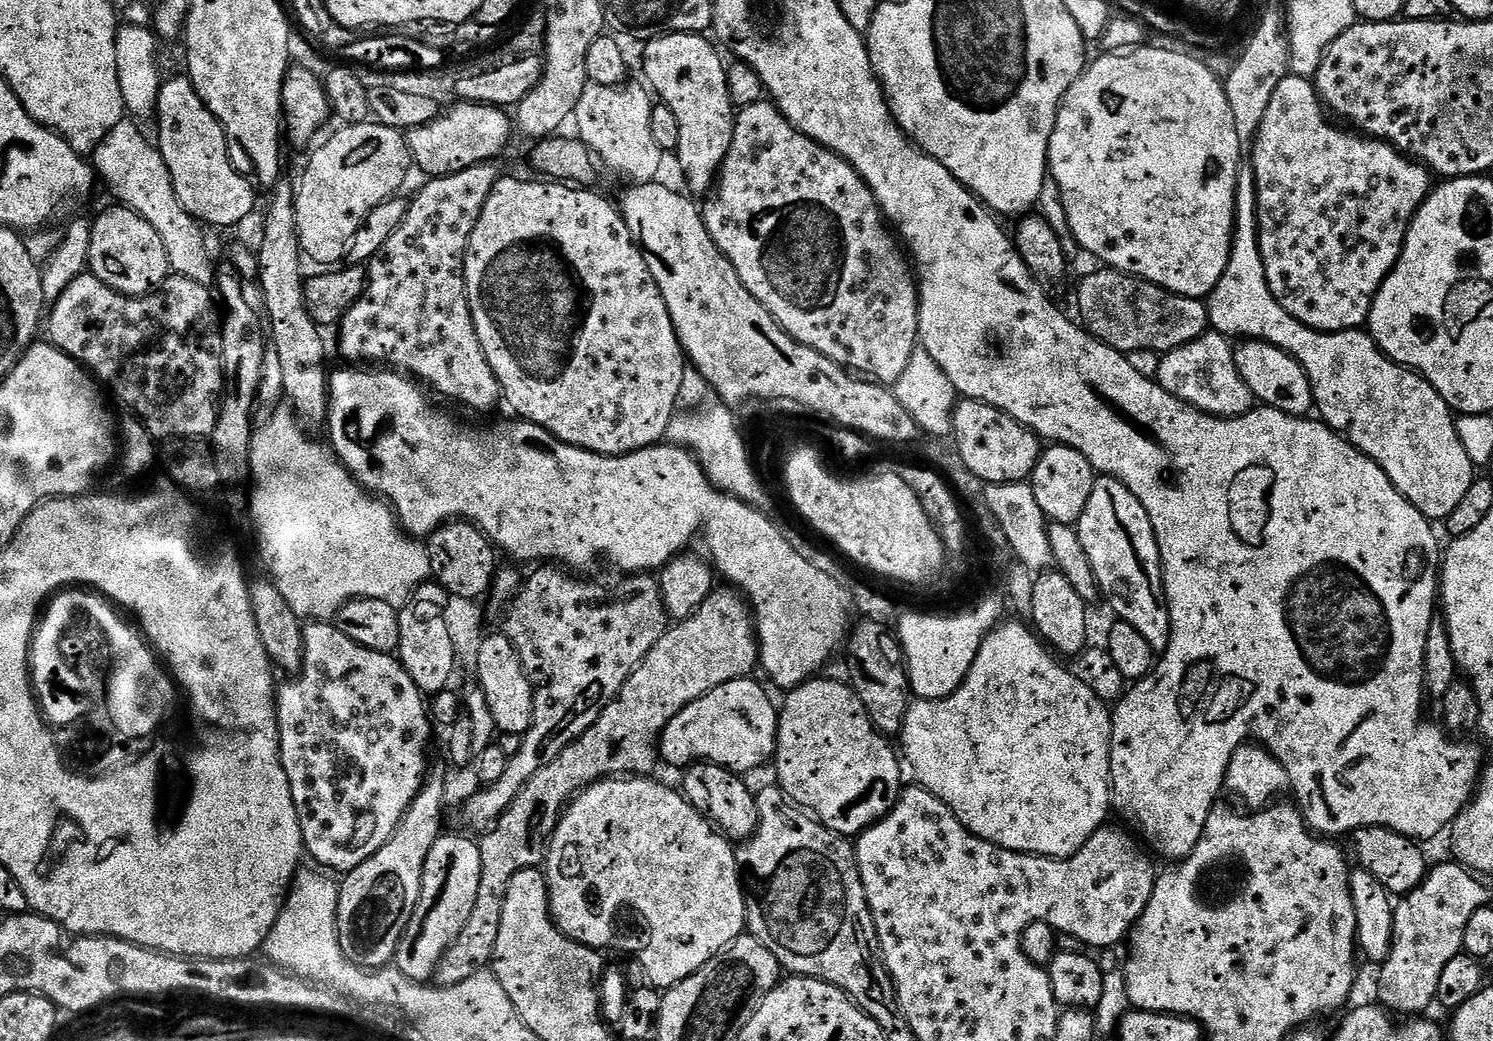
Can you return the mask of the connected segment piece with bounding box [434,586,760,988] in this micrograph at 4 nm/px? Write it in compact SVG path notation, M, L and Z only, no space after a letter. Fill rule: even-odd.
M717 587L690 618L673 623L667 632L654 642L650 654L630 674L630 678L622 686L622 690L602 710L598 722L586 730L573 742L554 762L550 762L530 778L518 798L500 815L500 821L493 824L487 832L479 837L480 857L482 858L482 878L478 886L478 898L474 902L472 916L466 920L462 934L458 934L456 941L449 946L446 954L438 962L435 983L442 988L458 986L458 982L466 982L474 974L485 971L491 965L494 946L498 946L498 926L500 925L500 905L504 903L504 896L508 893L510 878L527 868L540 868L548 855L548 842L552 833L556 831L561 816L566 811L566 805L575 800L584 789L599 780L609 778L652 778L657 775L656 764L660 759L660 735L666 726L690 702L702 698L710 690L722 686L726 682L747 680L757 671L760 663L760 645L756 635L756 621L753 609L739 592L731 587Z

